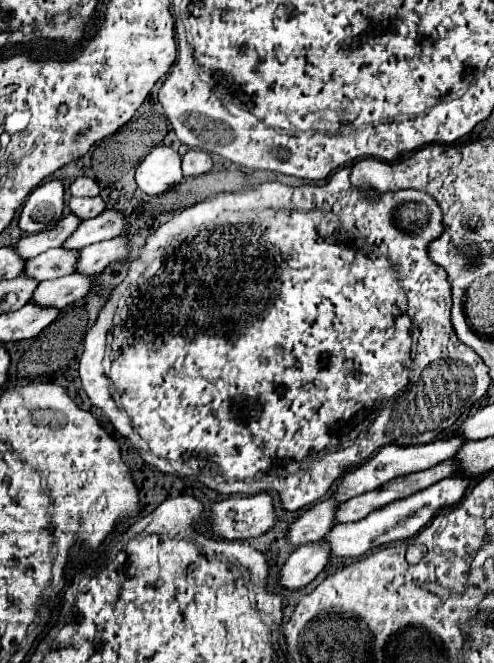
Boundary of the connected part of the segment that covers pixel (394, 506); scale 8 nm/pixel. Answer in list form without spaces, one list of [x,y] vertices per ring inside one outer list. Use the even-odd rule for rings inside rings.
[[[446,477],[430,487],[426,487],[424,491],[418,491],[406,499],[396,499],[394,503],[388,503],[386,507],[380,507],[376,511],[372,511],[366,519],[356,521],[356,523],[348,523],[348,525],[336,525],[322,541],[328,543],[328,551],[330,557],[360,557],[380,545],[386,543],[394,543],[394,541],[402,541],[412,537],[414,533],[418,533],[422,527],[426,527],[426,523],[444,507],[452,507],[454,503],[458,503],[464,495],[464,491],[468,489],[468,485],[472,483],[472,479],[464,479],[464,477]]]

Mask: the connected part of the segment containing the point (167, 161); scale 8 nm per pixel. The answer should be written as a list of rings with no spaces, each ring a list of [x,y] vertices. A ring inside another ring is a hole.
[[[156,147],[136,169],[136,183],[146,195],[158,195],[182,181],[180,155],[172,147]]]

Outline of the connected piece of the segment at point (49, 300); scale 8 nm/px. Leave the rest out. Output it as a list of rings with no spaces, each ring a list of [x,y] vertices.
[[[64,275],[58,277],[54,281],[46,281],[46,283],[38,283],[30,303],[40,305],[40,307],[56,307],[56,309],[64,309],[66,305],[82,299],[88,291],[90,291],[90,283],[92,277],[88,275]]]

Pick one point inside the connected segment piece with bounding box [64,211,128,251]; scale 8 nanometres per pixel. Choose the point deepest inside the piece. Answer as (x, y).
(109, 224)

